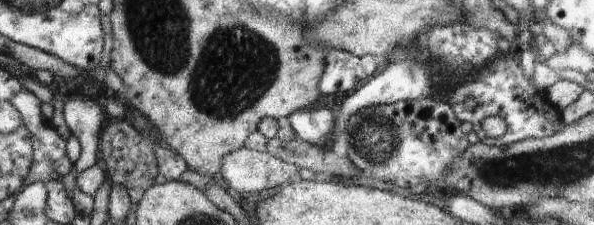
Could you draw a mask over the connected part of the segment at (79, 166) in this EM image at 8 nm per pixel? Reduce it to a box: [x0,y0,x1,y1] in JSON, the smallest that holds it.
[63,98,106,173]

